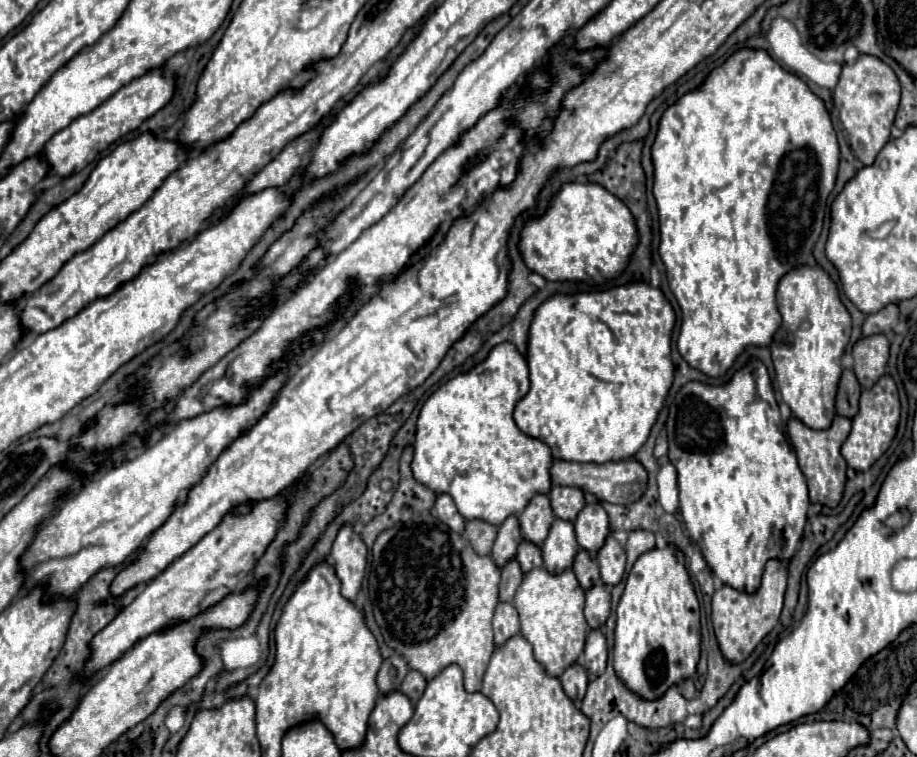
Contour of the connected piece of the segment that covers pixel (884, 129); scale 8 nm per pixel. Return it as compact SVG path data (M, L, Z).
M858 56L854 66L844 64L842 76L834 88L834 106L840 112L840 122L848 132L850 148L856 158L870 166L874 164L878 152L890 140L890 128L894 124L900 102L900 82L890 66L874 56Z

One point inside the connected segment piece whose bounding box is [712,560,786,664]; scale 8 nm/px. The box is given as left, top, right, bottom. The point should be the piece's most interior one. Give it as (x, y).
(740, 620)

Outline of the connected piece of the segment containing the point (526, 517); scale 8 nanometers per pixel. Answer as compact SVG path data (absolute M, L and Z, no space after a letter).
M536 494L530 504L524 508L524 512L518 514L520 530L524 534L524 540L532 542L534 546L542 546L550 524L554 522L554 512L550 508L550 498L546 494Z

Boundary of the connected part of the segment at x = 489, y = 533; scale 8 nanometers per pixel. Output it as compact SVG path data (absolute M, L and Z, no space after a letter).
M470 520L466 522L466 538L474 546L474 550L480 556L488 556L492 550L492 544L496 540L496 526L482 524L482 520Z

